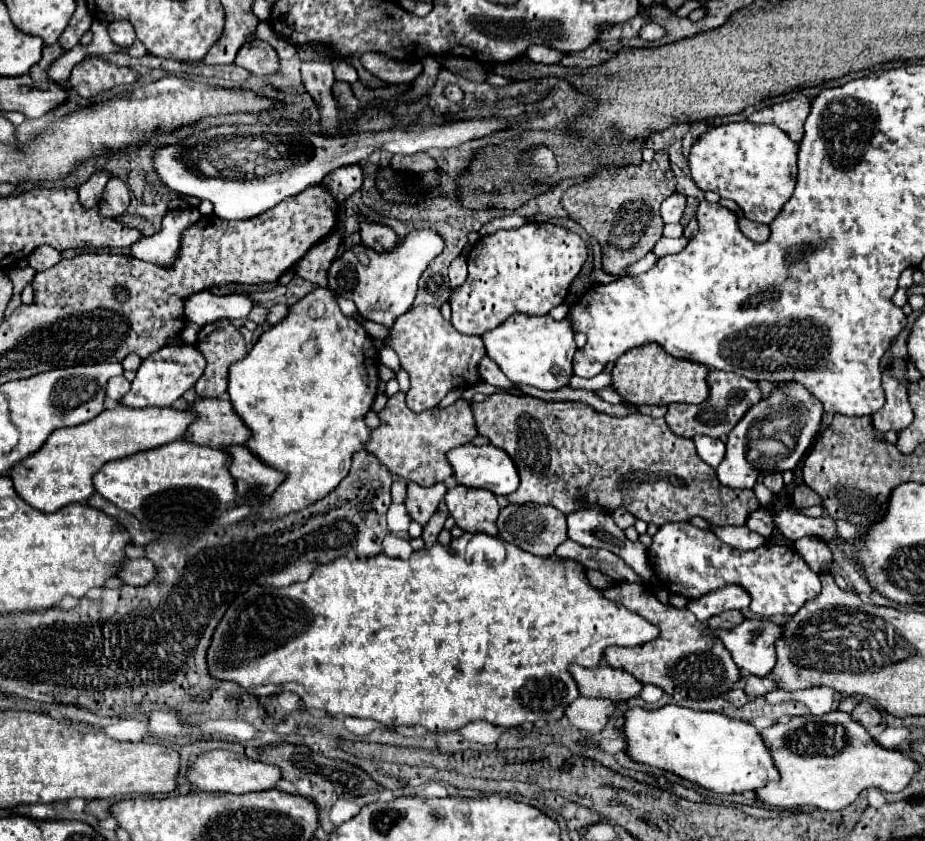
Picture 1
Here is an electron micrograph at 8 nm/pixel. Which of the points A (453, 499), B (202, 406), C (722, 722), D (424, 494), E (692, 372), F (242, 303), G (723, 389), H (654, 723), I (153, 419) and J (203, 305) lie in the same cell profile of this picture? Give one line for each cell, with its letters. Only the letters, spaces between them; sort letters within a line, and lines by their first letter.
A
B
C H
D
E
F J
G
I

